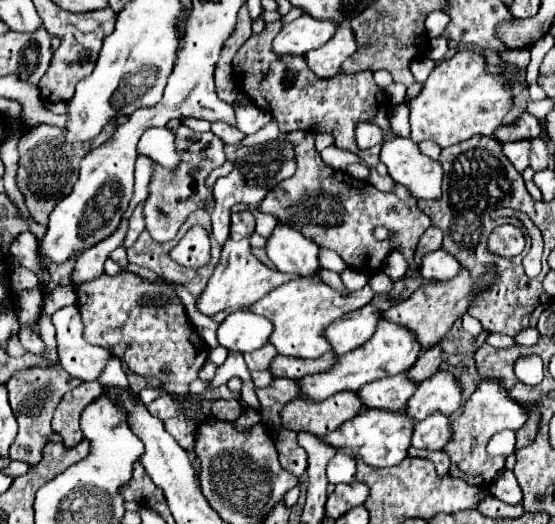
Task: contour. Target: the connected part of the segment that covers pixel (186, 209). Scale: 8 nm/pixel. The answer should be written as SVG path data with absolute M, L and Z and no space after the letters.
M180 125L174 131L174 145L176 145L176 153L180 155L180 163L176 171L170 171L158 165L156 161L152 161L152 179L148 185L148 197L144 201L146 231L158 243L174 239L180 225L186 221L186 217L192 211L196 209L210 211L214 203L214 195L212 195L212 189L206 185L206 179L216 167L224 163L224 157L226 157L224 145L220 143L220 139L216 139L216 135L212 135L210 131L196 133L186 125Z

